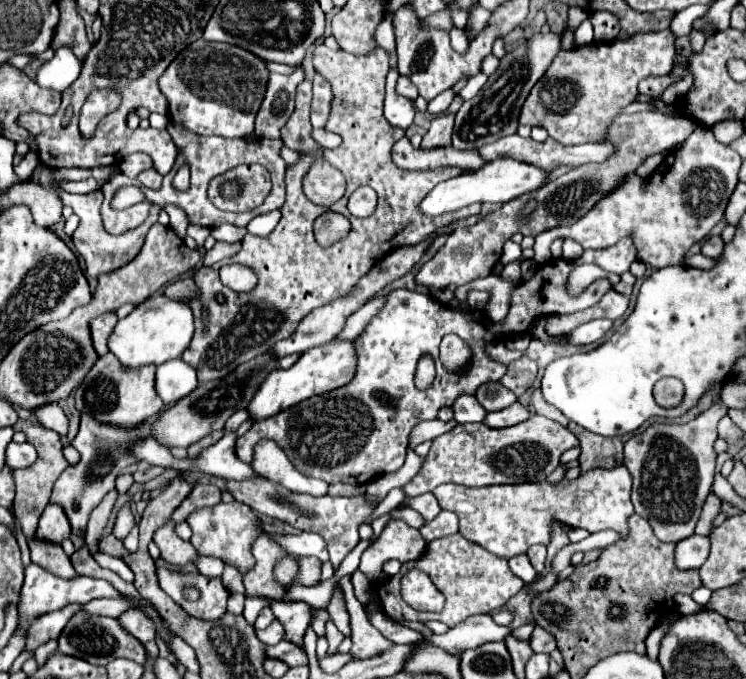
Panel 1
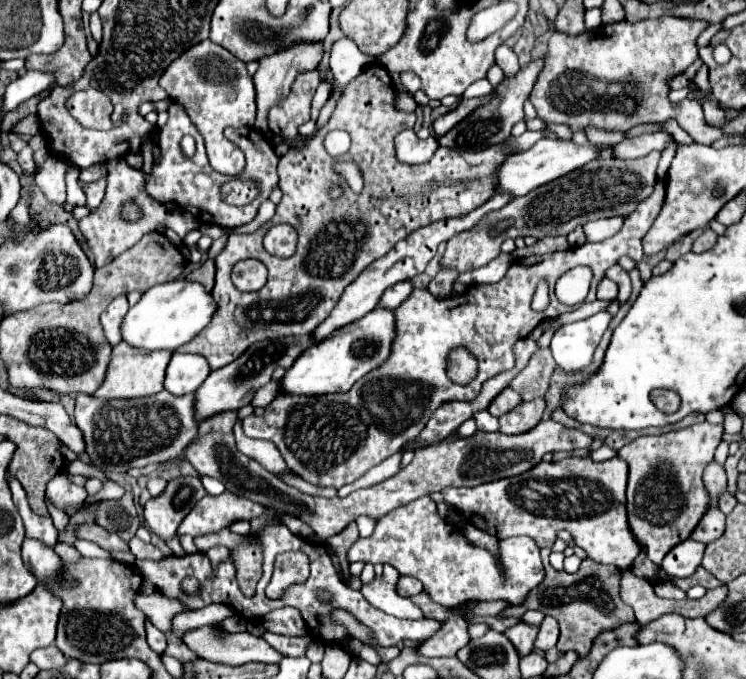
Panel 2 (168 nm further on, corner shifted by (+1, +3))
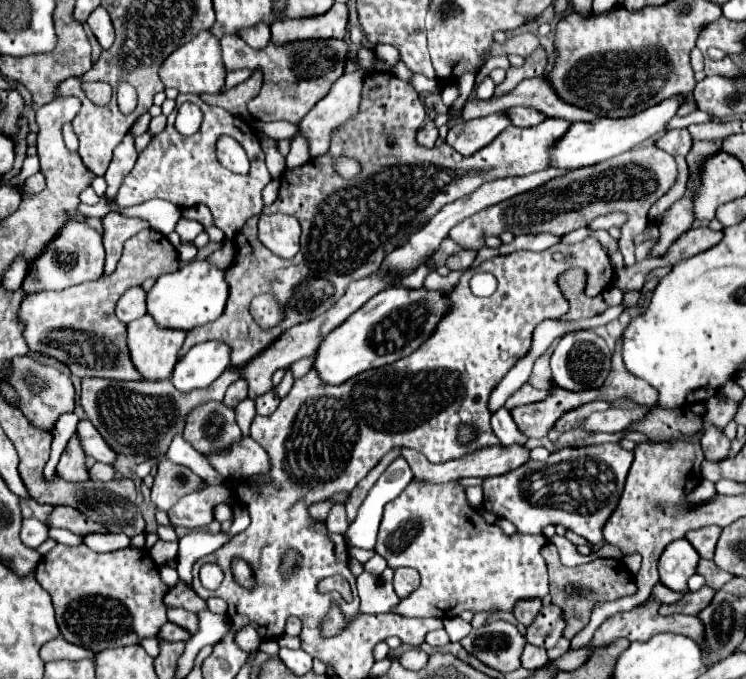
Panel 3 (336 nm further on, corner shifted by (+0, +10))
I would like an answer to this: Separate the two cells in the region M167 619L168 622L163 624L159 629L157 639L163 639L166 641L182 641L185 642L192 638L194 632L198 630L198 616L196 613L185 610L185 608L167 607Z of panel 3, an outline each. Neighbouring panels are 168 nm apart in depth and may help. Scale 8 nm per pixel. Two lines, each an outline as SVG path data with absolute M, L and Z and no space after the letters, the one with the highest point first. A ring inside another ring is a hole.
M167 607L167 619L182 628L186 628L194 635L198 630L198 616L196 613L185 610L185 608Z
M168 621L166 624L163 624L162 628L159 629L157 639L163 639L166 641L182 641L185 642L192 638L192 633L186 631L186 628L178 626L173 622Z

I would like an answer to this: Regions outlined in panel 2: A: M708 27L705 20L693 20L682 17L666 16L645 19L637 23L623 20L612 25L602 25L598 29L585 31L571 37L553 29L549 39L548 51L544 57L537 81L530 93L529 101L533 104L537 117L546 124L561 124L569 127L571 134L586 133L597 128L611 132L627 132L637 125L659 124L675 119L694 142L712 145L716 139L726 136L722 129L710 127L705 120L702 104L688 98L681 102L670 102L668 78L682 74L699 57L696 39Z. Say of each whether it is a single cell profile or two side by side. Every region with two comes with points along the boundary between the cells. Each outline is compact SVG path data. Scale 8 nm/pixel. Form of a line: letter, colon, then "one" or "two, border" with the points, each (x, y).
A: one

